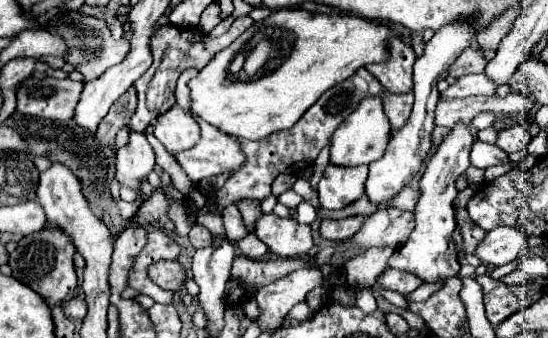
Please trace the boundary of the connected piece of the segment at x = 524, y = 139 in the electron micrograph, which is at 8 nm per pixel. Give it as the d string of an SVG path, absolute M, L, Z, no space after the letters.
M515 124L515 126L509 126L509 128L503 128L497 132L497 146L501 150L505 150L507 154L511 152L521 152L527 148L527 144L531 142L531 134L527 132L525 126L521 124Z

